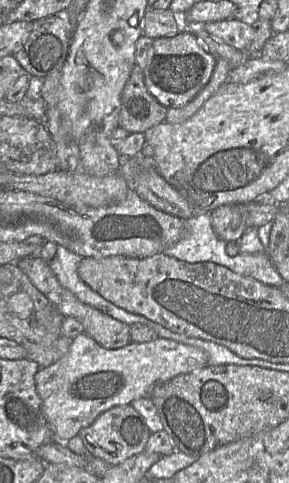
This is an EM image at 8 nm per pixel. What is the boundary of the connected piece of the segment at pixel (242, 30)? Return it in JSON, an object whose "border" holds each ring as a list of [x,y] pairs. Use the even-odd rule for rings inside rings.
{"border":[[[237,18],[206,23],[204,29],[212,36],[243,52],[249,51],[254,37],[252,26]]]}

